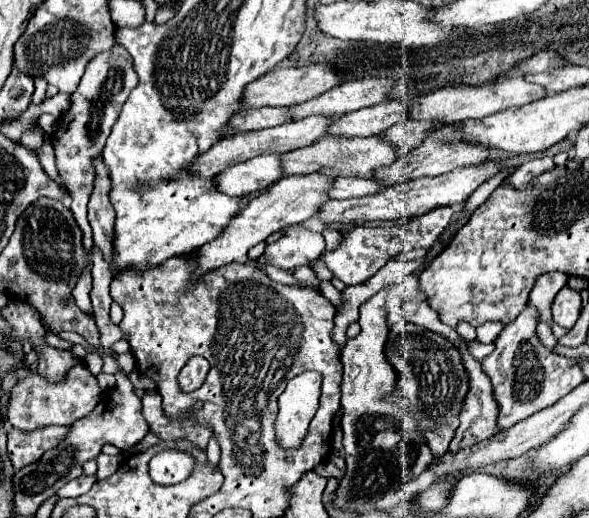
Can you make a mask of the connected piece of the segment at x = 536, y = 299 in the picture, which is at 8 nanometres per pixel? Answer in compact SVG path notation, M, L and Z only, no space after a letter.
M560 271L544 273L542 277L538 277L538 281L534 283L534 289L530 291L530 305L540 311L540 319L542 321L550 321L552 323L552 331L554 331L554 335L558 339L564 337L570 329L562 329L560 325L556 325L552 321L550 305L552 305L556 293L566 285L566 281L568 281L568 275L566 273L560 273Z

